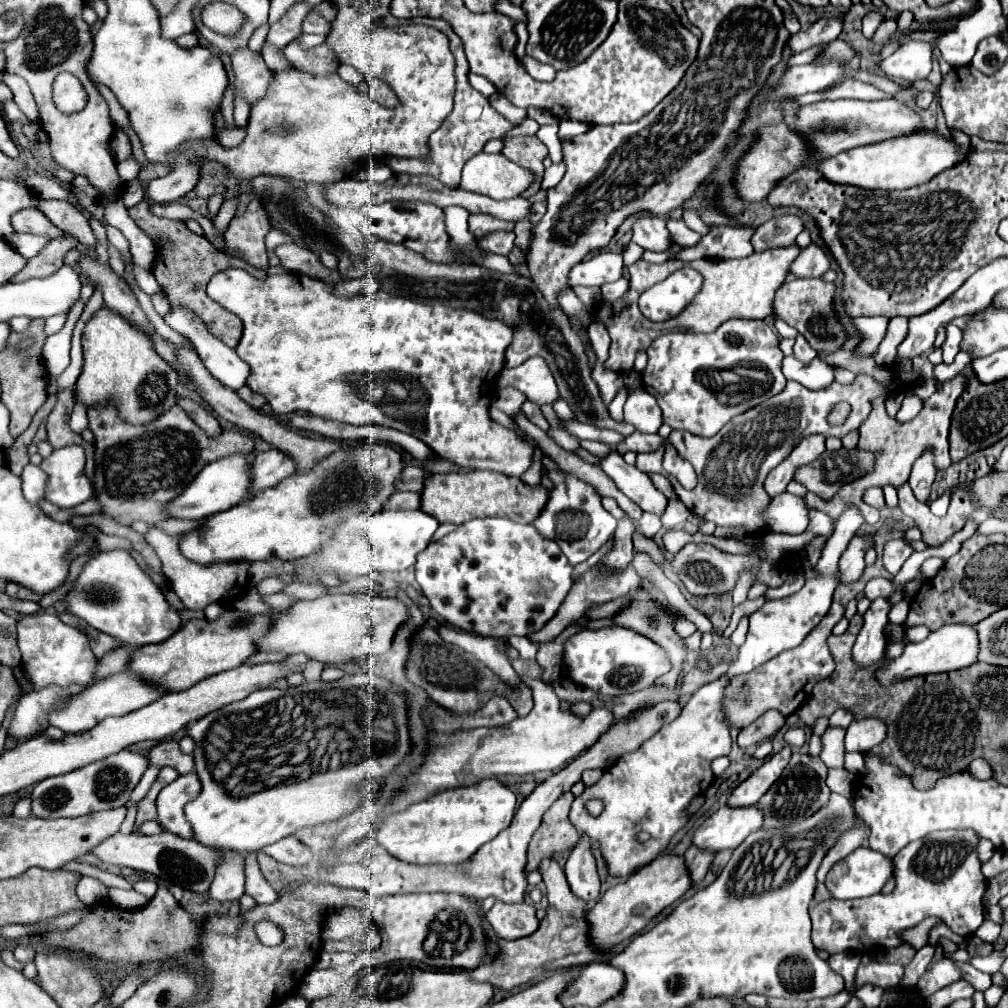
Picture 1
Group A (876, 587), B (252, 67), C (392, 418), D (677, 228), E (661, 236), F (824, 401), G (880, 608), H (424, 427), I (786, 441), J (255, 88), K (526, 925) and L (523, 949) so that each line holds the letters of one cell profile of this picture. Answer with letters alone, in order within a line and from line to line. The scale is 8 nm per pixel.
A
B J
C H
D
E
F I
G
K
L

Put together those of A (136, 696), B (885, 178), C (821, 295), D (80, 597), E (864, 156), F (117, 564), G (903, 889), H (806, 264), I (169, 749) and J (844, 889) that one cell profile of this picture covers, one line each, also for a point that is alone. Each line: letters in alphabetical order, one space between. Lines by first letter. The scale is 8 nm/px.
A
B E
C
D F
G
H
I
J

